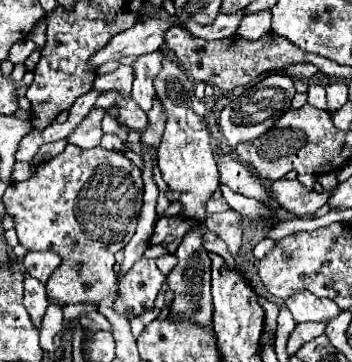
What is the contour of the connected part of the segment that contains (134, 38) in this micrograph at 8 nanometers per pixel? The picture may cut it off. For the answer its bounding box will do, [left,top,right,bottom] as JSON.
[90,19,172,67]

